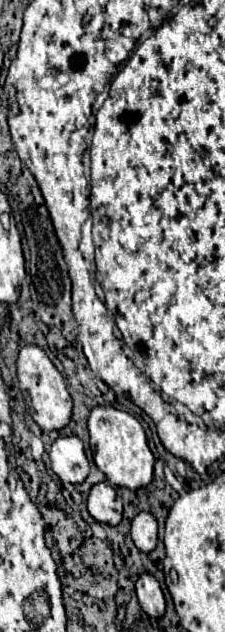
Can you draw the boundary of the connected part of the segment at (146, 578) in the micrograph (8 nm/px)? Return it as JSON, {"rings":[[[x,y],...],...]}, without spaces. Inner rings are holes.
{"rings":[[[144,572],[138,576],[136,580],[136,594],[138,594],[138,602],[140,602],[140,608],[148,614],[148,616],[162,616],[164,614],[164,594],[160,590],[160,584],[158,580]]]}

